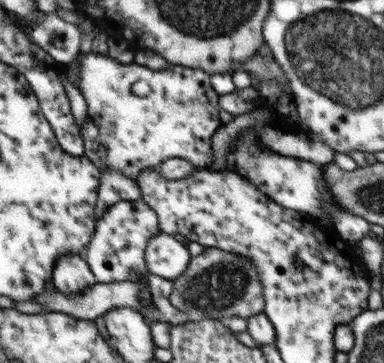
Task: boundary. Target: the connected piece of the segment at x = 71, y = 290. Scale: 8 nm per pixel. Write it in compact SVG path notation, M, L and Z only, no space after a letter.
M65 255L57 258L51 278L55 289L65 295L80 294L84 289L99 282L85 258L80 255Z

